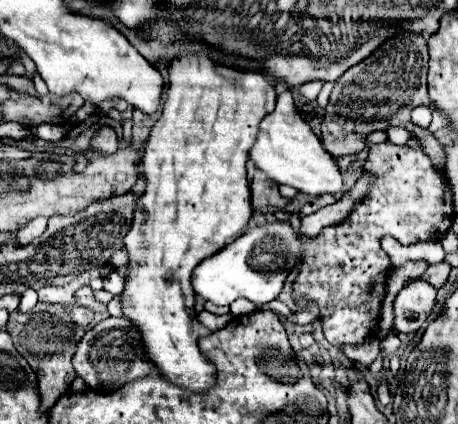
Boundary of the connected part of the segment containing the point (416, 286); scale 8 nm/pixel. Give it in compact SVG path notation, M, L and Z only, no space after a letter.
M412 278L404 284L394 300L394 328L398 332L418 332L436 302L436 288L422 278Z

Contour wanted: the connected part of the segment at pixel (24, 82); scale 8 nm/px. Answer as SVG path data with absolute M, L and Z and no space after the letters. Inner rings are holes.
M8 74L8 78L10 78L10 86L16 88L18 92L26 92L26 94L30 94L30 96L36 96L36 90L34 90L32 80L28 80L26 76L10 76L10 74ZM14 78L16 78L16 84L14 84ZM18 78L20 78L20 82L18 82Z

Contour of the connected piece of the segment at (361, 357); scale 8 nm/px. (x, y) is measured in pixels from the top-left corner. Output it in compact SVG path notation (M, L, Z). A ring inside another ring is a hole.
M368 336L368 340L364 340L364 342L358 344L358 346L350 346L350 344L342 346L342 352L344 352L352 362L362 364L362 366L370 366L370 364L374 362L378 350L380 350L380 340L378 340L376 336Z

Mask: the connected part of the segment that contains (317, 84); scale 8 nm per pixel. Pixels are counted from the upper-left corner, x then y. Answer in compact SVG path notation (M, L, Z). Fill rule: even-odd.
M314 80L314 82L302 84L302 86L300 86L300 92L302 92L308 100L316 100L316 96L318 96L320 88L322 88L322 82L320 82L320 80Z

